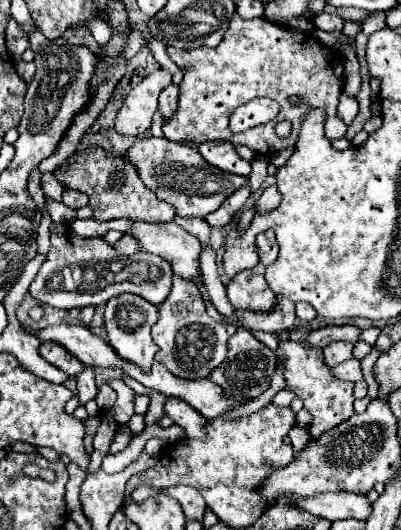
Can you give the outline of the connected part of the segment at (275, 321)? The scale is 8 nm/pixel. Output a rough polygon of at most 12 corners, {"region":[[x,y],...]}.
{"region":[[278,301],[270,315],[236,311],[246,331],[280,333],[296,323],[294,303]]}

